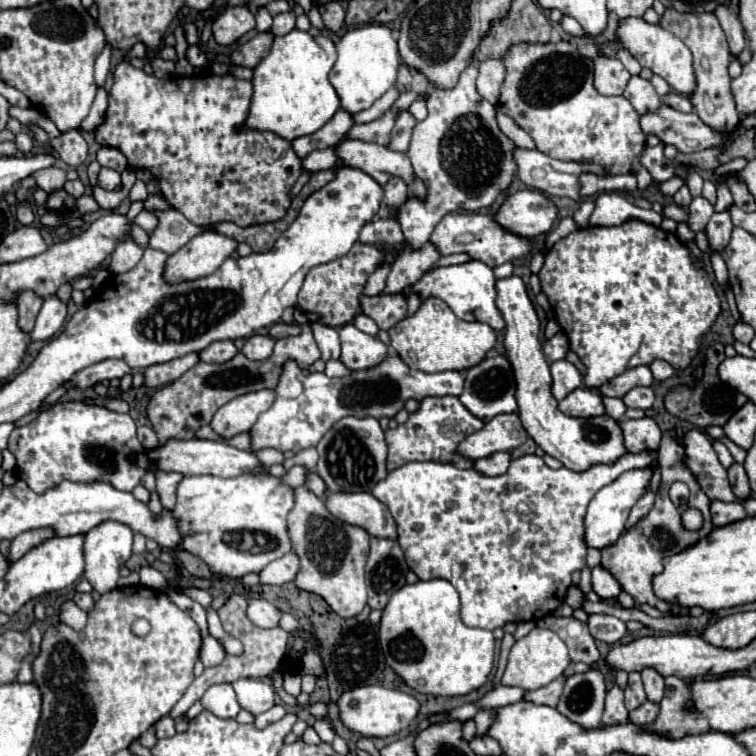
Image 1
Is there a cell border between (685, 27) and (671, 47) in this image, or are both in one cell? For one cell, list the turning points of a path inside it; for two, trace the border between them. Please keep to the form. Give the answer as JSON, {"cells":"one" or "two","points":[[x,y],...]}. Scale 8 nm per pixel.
{"cells":"two","points":[[659,24],[662,28],[669,30],[680,38],[691,50],[696,87],[692,94],[689,95]]}

